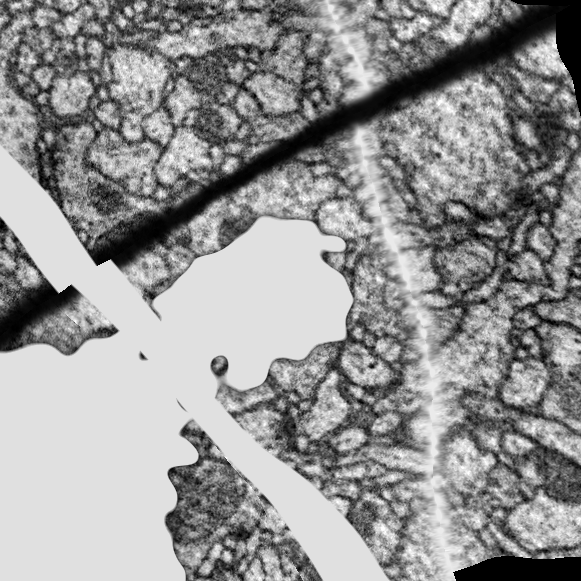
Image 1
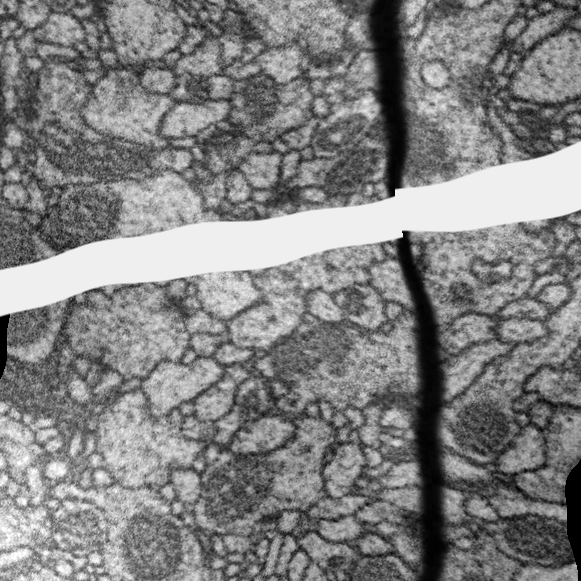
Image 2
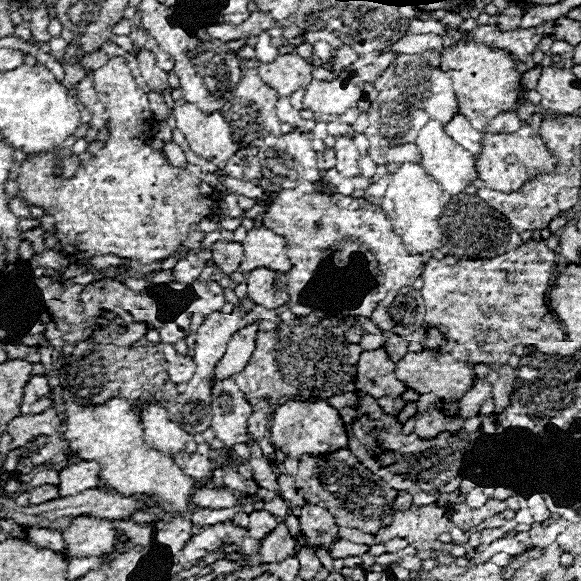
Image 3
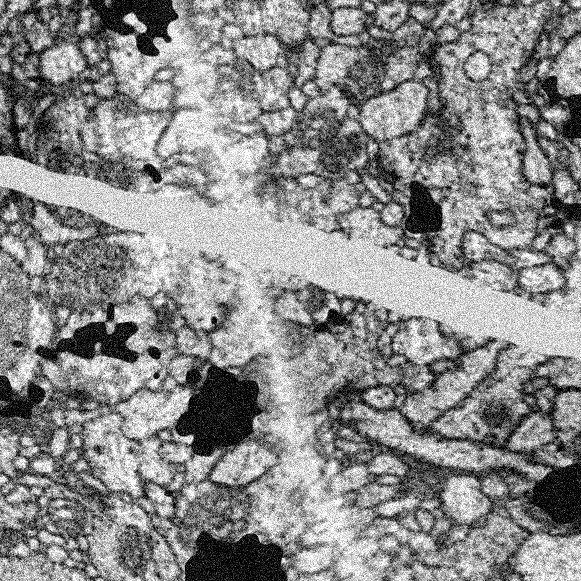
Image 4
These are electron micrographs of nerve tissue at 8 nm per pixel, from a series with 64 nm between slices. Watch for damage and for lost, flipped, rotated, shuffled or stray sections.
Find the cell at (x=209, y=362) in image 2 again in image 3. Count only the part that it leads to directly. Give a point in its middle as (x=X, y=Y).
(x=430, y=372)

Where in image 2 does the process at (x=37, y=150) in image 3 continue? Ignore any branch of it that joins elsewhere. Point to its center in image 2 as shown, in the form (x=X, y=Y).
(x=570, y=63)

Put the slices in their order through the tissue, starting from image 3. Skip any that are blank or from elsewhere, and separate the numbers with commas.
3, 1, 4, 2

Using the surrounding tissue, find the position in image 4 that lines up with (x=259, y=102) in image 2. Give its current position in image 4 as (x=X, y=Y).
(x=242, y=87)

